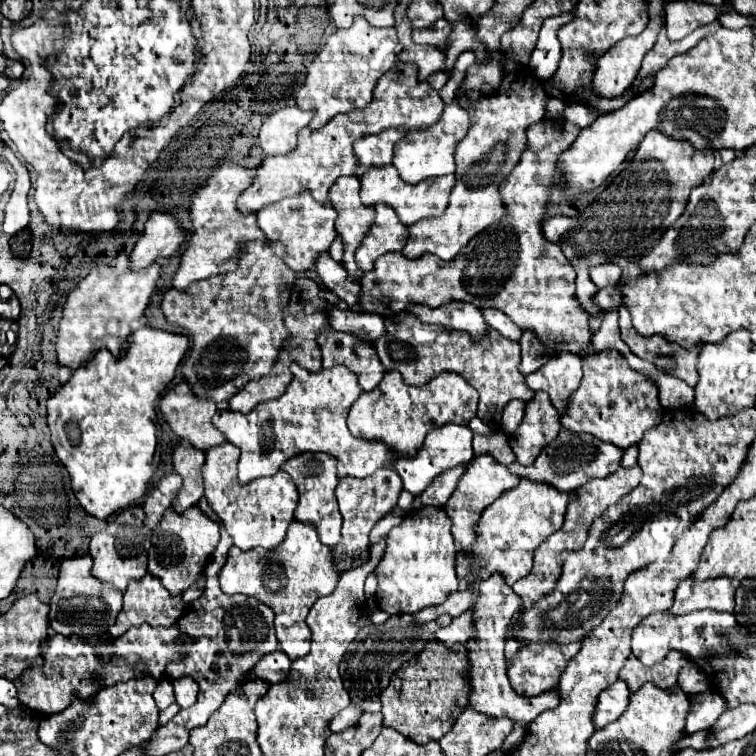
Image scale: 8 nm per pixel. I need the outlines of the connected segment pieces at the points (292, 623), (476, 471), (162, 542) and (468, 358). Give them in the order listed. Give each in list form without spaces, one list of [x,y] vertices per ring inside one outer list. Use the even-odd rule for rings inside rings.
[[[292,520],[286,538],[274,550],[238,550],[232,546],[222,570],[218,572],[218,578],[220,588],[226,594],[246,594],[274,610],[274,626],[280,640],[280,650],[296,660],[310,652],[306,614],[318,598],[334,592],[340,574],[332,566],[330,548],[320,542],[314,526]]]
[[[484,454],[484,456],[478,456],[476,460],[470,462],[470,466],[466,468],[464,476],[460,478],[458,482],[458,488],[454,490],[454,494],[450,496],[450,500],[446,502],[444,510],[446,514],[452,518],[452,534],[454,534],[454,540],[460,544],[462,550],[470,550],[470,546],[476,542],[476,526],[478,526],[478,518],[482,516],[482,510],[486,510],[486,506],[490,506],[502,492],[514,488],[518,484],[518,476],[510,474],[506,466],[498,464],[492,456]]]
[[[192,506],[182,514],[174,510],[166,510],[164,520],[152,532],[148,572],[152,576],[158,576],[170,594],[182,594],[186,588],[194,584],[206,558],[214,552],[214,546],[218,544],[218,534],[220,534],[220,524],[214,522],[210,516],[202,514],[198,506]]]
[[[402,312],[392,318],[386,318],[386,332],[388,334],[380,336],[374,342],[374,348],[378,350],[378,356],[386,370],[398,370],[404,382],[410,386],[424,386],[426,382],[430,382],[432,378],[446,370],[462,374],[466,382],[474,386],[480,394],[478,418],[496,430],[500,428],[498,422],[502,418],[502,410],[512,398],[520,400],[532,398],[532,390],[526,388],[524,376],[518,372],[520,362],[518,342],[504,338],[494,328],[488,330],[486,338],[474,342],[468,334],[462,334],[458,330],[446,330],[442,326],[428,326],[420,322],[414,314]]]

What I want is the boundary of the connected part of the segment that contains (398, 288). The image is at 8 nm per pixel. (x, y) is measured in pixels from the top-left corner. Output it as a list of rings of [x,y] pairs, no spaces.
[[[542,120],[528,128],[528,144],[526,150],[512,170],[512,174],[502,184],[502,200],[506,202],[508,214],[494,226],[486,228],[454,262],[442,262],[440,258],[434,258],[434,254],[422,254],[422,258],[406,258],[400,252],[390,252],[380,256],[374,262],[374,268],[366,272],[360,280],[362,286],[362,302],[358,306],[360,312],[376,312],[382,316],[390,316],[394,312],[406,310],[408,304],[426,304],[430,308],[438,308],[446,302],[470,302],[478,308],[498,308],[502,310],[514,324],[518,324],[522,330],[532,330],[538,340],[556,350],[556,352],[574,352],[580,356],[592,354],[590,348],[590,330],[588,330],[588,312],[580,308],[580,304],[574,300],[574,278],[576,270],[566,262],[560,246],[544,238],[542,234],[542,218],[546,214],[546,204],[550,198],[550,192],[554,186],[562,180],[562,174],[558,174],[558,158],[562,152],[566,152],[574,138],[578,136],[580,128],[566,122],[566,120]]]

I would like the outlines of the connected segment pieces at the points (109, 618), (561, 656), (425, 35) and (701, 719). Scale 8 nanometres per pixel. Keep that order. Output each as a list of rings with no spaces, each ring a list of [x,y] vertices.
[[[68,558],[60,566],[58,586],[50,600],[50,626],[58,634],[76,634],[76,636],[94,636],[102,634],[102,630],[116,622],[118,612],[122,610],[122,592],[116,588],[98,582],[92,574],[92,558]]]
[[[582,640],[570,642],[570,644],[560,644],[560,642],[546,642],[546,644],[528,644],[528,646],[520,646],[516,656],[510,658],[508,664],[508,678],[514,690],[518,690],[518,694],[524,696],[538,696],[542,692],[552,690],[558,684],[558,678],[562,674],[562,670],[566,668],[568,660],[580,650]]]
[[[442,18],[434,26],[428,26],[428,28],[422,28],[422,30],[412,26],[412,40],[416,44],[430,44],[430,46],[436,46],[436,48],[444,48],[448,32],[450,32],[450,22],[446,22]]]
[[[706,690],[690,696],[692,710],[686,718],[686,732],[694,734],[698,730],[706,730],[714,726],[714,722],[726,712],[726,698],[714,690]]]

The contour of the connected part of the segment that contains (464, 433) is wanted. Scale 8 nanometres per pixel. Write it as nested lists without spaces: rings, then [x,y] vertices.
[[[446,424],[442,428],[436,428],[432,430],[422,448],[418,450],[416,458],[412,460],[398,460],[394,464],[394,468],[398,470],[398,474],[402,476],[402,482],[404,482],[404,490],[412,492],[414,496],[422,494],[422,490],[444,470],[448,468],[454,468],[462,462],[468,462],[472,458],[472,430],[468,426],[458,426],[458,424]]]

